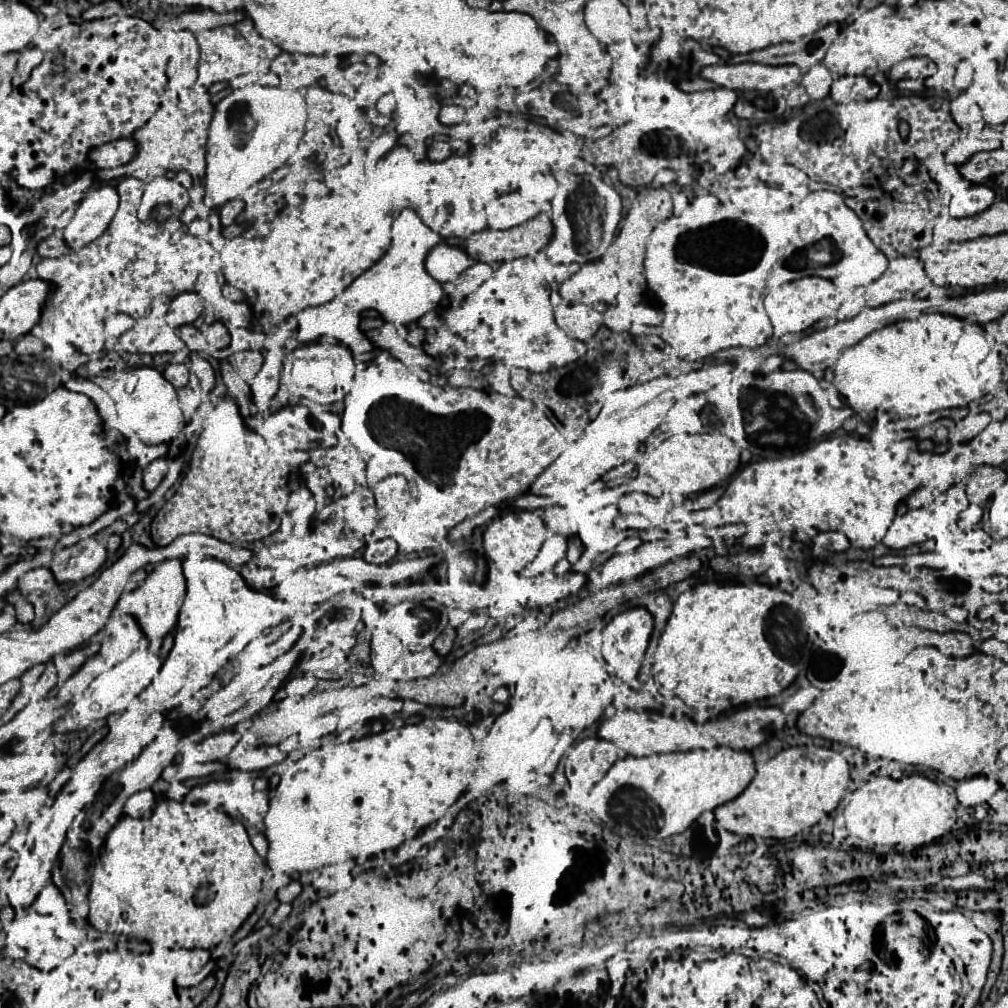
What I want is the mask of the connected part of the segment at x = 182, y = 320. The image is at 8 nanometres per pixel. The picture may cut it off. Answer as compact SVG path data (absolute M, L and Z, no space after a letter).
M181 293L177 297L173 297L171 305L169 305L169 315L167 315L167 323L177 329L181 325L193 323L203 311L203 299L199 297L199 293Z

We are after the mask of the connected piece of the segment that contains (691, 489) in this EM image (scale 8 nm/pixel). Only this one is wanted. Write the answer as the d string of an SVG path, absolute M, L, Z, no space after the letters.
M669 419L661 420L659 427L670 435L657 449L651 451L651 463L649 463L649 475L661 485L663 491L673 495L693 495L711 489L719 481L733 475L739 467L741 449L723 433L685 433L673 427Z

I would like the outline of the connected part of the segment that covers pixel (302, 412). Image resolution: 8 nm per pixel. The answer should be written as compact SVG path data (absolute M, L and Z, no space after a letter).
M287 405L263 419L253 419L255 423L259 423L255 427L255 431L265 439L265 443L269 443L269 447L277 447L281 451L295 451L295 449L303 449L303 451L311 451L315 447L333 447L337 445L337 435L335 431L341 427L341 419L337 413L327 411L323 407L319 407L319 411L303 407L303 405Z

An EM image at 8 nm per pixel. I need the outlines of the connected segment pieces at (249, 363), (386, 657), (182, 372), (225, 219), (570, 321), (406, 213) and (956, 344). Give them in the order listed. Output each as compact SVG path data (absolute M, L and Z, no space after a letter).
M239 351L239 353L231 355L229 361L239 371L239 375L249 383L255 377L255 373L261 369L265 357L259 351Z
M375 631L371 639L371 665L375 671L385 673L401 655L401 641L387 631Z
M169 363L165 369L163 369L163 375L165 379L169 379L169 383L173 383L175 389L183 387L189 383L189 369L187 365L175 365L175 363Z
M233 199L229 203L225 203L223 207L219 207L219 219L221 219L221 225L227 227L235 221L235 217L245 209L245 203L241 199Z
M561 305L555 309L555 323L573 339L587 343L603 325L603 315L587 305Z
M403 209L393 221L389 251L363 275L359 275L339 297L333 301L307 307L297 313L297 341L309 343L323 335L343 341L351 351L371 351L373 345L359 345L359 313L365 309L381 311L381 317L391 325L405 325L417 321L427 311L435 309L443 299L443 287L425 271L425 257L441 237L431 231L411 209Z
M923 313L917 319L899 321L869 333L865 339L845 349L833 365L835 385L855 411L893 411L899 417L933 413L937 409L965 407L987 393L993 393L1001 379L1001 359L993 351L981 325L957 319L949 313Z

